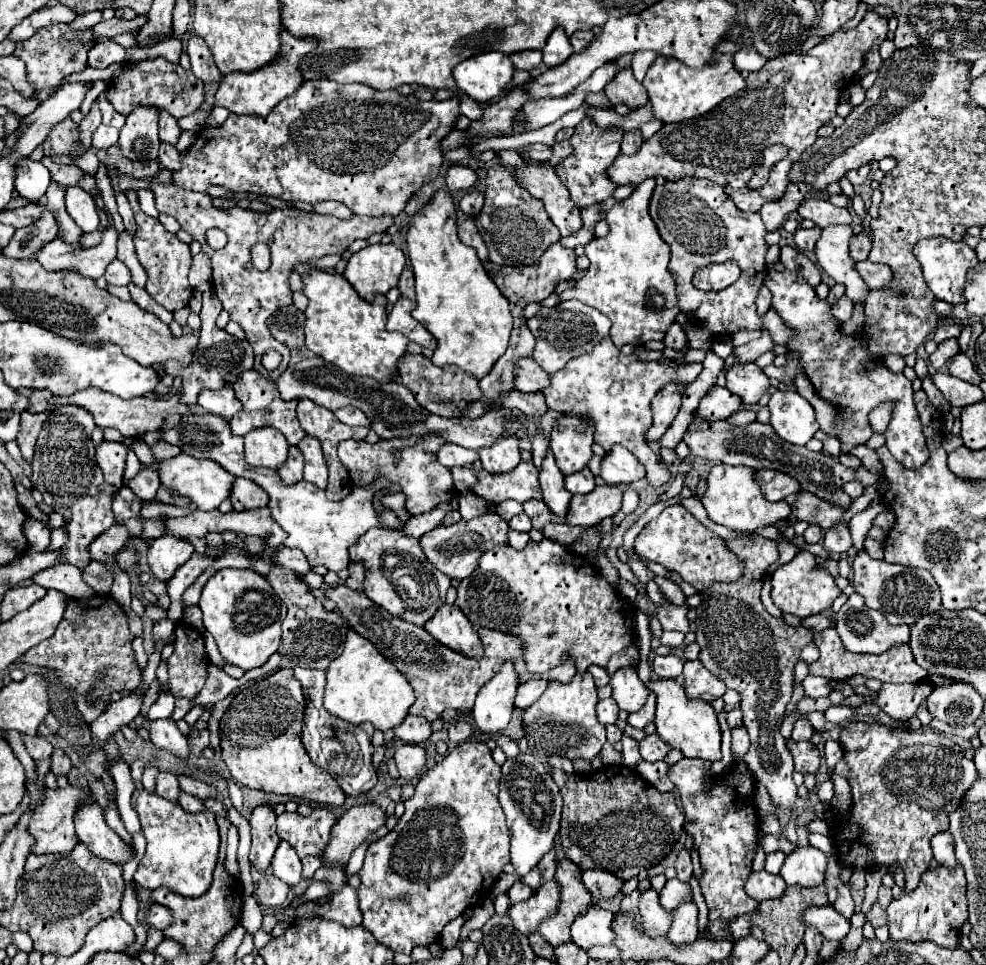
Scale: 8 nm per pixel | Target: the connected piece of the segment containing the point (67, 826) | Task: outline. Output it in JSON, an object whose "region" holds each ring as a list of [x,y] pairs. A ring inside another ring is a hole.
{"region":[[[68,785],[64,789],[50,789],[44,793],[44,801],[34,807],[34,813],[28,823],[28,833],[34,837],[34,845],[30,847],[32,853],[44,855],[44,853],[66,853],[72,851],[72,847],[78,843],[78,837],[74,837],[74,811],[82,803],[82,799],[88,795],[86,789]]]}

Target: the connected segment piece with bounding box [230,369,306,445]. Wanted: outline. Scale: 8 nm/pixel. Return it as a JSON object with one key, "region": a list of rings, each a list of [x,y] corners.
{"region":[[[248,369],[238,377],[238,383],[234,383],[232,387],[234,387],[234,393],[236,393],[236,399],[242,403],[242,411],[236,413],[230,421],[230,429],[232,429],[234,435],[246,435],[252,429],[260,429],[260,427],[274,427],[288,439],[290,445],[298,445],[298,441],[306,437],[306,433],[302,431],[302,427],[296,419],[296,403],[298,401],[296,399],[284,401],[280,397],[274,381],[266,379],[264,375],[260,375],[254,369]]]}

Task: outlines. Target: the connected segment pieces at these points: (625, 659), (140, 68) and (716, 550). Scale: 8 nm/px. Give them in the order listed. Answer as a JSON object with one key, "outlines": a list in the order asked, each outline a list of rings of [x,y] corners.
{"outlines":[[[[638,641],[630,643],[622,653],[612,655],[610,661],[608,661],[608,665],[606,665],[606,669],[608,669],[608,673],[612,675],[620,665],[622,665],[622,667],[624,667],[624,665],[638,665]]],[[[156,57],[144,61],[130,61],[130,69],[122,71],[110,81],[106,97],[112,107],[124,117],[128,115],[128,107],[154,105],[180,119],[194,113],[204,103],[204,85],[198,83],[192,71],[184,71],[180,65],[168,63],[164,57]]],[[[682,505],[666,507],[658,519],[650,521],[640,531],[634,547],[642,557],[680,573],[680,577],[696,591],[702,591],[702,587],[708,587],[714,581],[734,581],[738,575],[742,575],[742,565],[738,559],[734,559],[734,555],[730,555],[730,551],[726,551],[722,539],[714,537],[714,533],[698,523]]]]}

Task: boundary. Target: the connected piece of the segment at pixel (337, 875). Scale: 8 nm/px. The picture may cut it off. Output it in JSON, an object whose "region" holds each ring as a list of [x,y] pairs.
{"region":[[[366,803],[366,805],[356,805],[352,809],[348,809],[332,827],[332,833],[330,833],[330,843],[326,847],[326,855],[322,855],[322,859],[326,861],[332,861],[332,867],[322,867],[314,873],[314,881],[322,881],[328,885],[328,889],[334,893],[334,891],[340,891],[346,884],[345,867],[348,864],[348,859],[352,855],[352,851],[370,835],[374,833],[378,827],[382,827],[386,823],[386,815],[384,811],[376,805],[376,803]]]}

